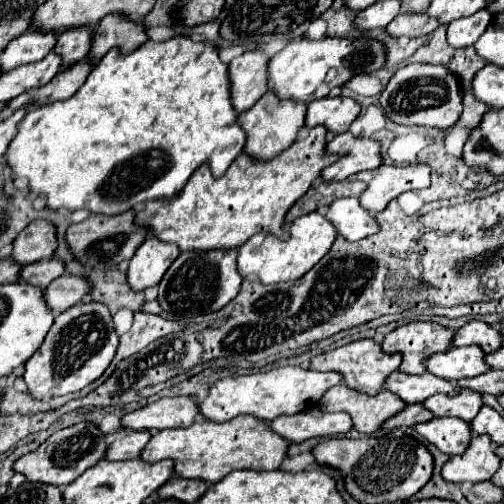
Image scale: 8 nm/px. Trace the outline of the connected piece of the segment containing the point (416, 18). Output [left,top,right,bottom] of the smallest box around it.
[386,14,438,38]

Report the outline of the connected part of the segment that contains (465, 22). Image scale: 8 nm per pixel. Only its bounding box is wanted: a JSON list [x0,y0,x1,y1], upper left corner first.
[448,10,492,48]

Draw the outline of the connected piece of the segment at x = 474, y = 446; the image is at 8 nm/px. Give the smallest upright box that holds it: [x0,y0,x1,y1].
[442,436,500,482]

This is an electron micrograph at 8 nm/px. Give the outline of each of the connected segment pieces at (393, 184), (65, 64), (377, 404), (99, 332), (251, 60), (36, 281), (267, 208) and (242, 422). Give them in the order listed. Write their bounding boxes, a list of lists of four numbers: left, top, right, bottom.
[[352,164,430,214],[54,28,92,70],[318,384,406,434],[24,302,118,400],[228,50,268,112],[20,260,64,288],[134,126,338,252],[142,416,288,484]]

